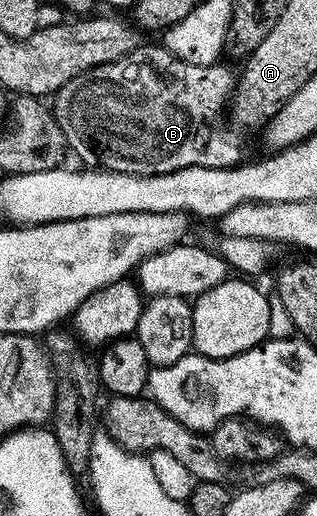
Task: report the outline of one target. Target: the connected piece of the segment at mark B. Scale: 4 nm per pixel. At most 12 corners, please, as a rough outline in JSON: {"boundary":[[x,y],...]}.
{"boundary":[[165,46],[52,96],[86,166],[232,168],[236,87]]}

